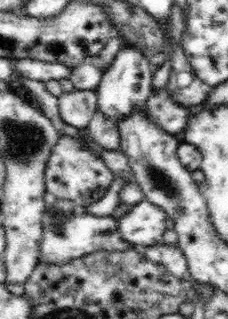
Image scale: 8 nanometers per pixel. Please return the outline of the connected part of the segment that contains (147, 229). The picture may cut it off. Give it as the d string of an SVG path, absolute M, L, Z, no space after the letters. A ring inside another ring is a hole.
M144 200L118 219L119 230L124 239L134 243L134 248L154 246L162 243L166 219L163 207Z

